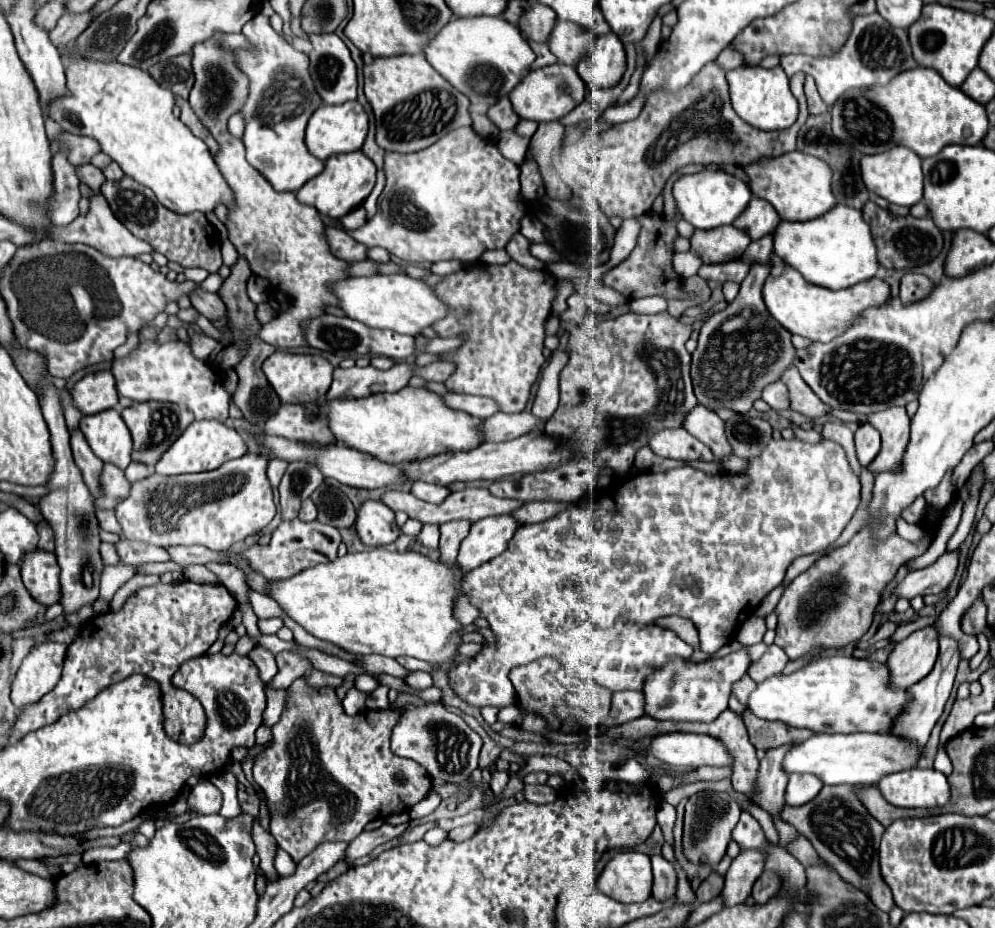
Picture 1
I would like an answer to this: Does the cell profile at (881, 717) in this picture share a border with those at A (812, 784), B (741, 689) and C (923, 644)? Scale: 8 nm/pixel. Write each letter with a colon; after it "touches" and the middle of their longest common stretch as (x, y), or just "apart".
A: apart
B: touches (750, 695)
C: touches (893, 682)

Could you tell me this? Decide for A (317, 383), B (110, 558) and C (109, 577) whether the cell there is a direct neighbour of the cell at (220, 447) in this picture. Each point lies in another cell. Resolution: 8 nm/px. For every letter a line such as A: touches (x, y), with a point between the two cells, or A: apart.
A: apart
B: apart
C: apart

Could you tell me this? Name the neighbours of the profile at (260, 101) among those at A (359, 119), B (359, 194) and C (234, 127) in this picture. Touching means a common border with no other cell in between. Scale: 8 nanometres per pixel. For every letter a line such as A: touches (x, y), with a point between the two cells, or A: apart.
A: touches (305, 134)
B: touches (312, 177)
C: touches (243, 123)

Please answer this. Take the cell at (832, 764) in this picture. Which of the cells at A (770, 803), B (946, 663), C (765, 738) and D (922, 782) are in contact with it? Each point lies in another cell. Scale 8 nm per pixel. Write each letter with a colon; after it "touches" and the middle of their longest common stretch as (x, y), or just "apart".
A: touches (784, 757)
B: touches (908, 738)
C: touches (805, 739)
D: touches (894, 772)

